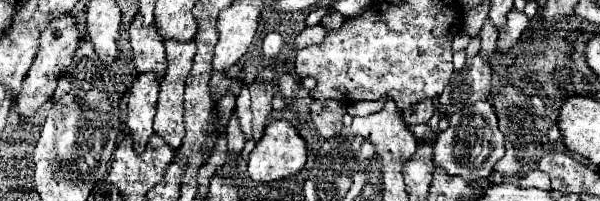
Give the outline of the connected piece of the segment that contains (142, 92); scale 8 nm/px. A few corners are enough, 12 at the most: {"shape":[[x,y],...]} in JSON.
{"shape":[[142,72],[128,100],[134,150],[150,138],[158,74]]}

